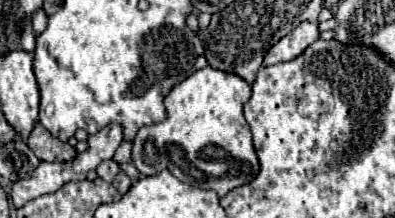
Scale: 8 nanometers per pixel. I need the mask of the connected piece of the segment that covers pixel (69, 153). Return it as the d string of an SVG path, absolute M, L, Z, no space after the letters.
M40 122L34 124L32 132L26 136L24 142L40 160L46 160L46 162L66 162L76 156L76 150L70 144L50 136Z

